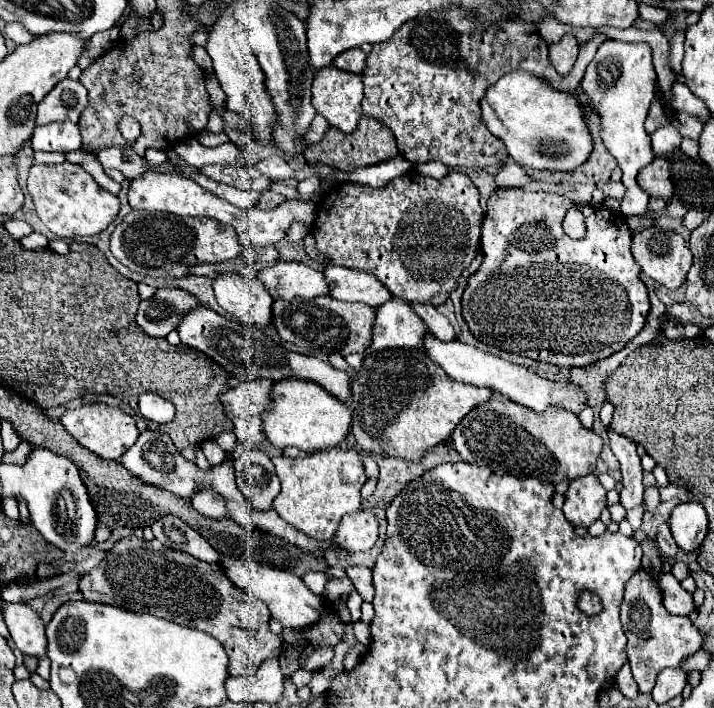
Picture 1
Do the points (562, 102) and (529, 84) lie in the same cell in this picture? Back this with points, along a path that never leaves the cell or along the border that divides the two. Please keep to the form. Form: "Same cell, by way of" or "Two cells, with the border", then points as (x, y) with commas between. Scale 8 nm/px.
Same cell, by way of (545, 95)

